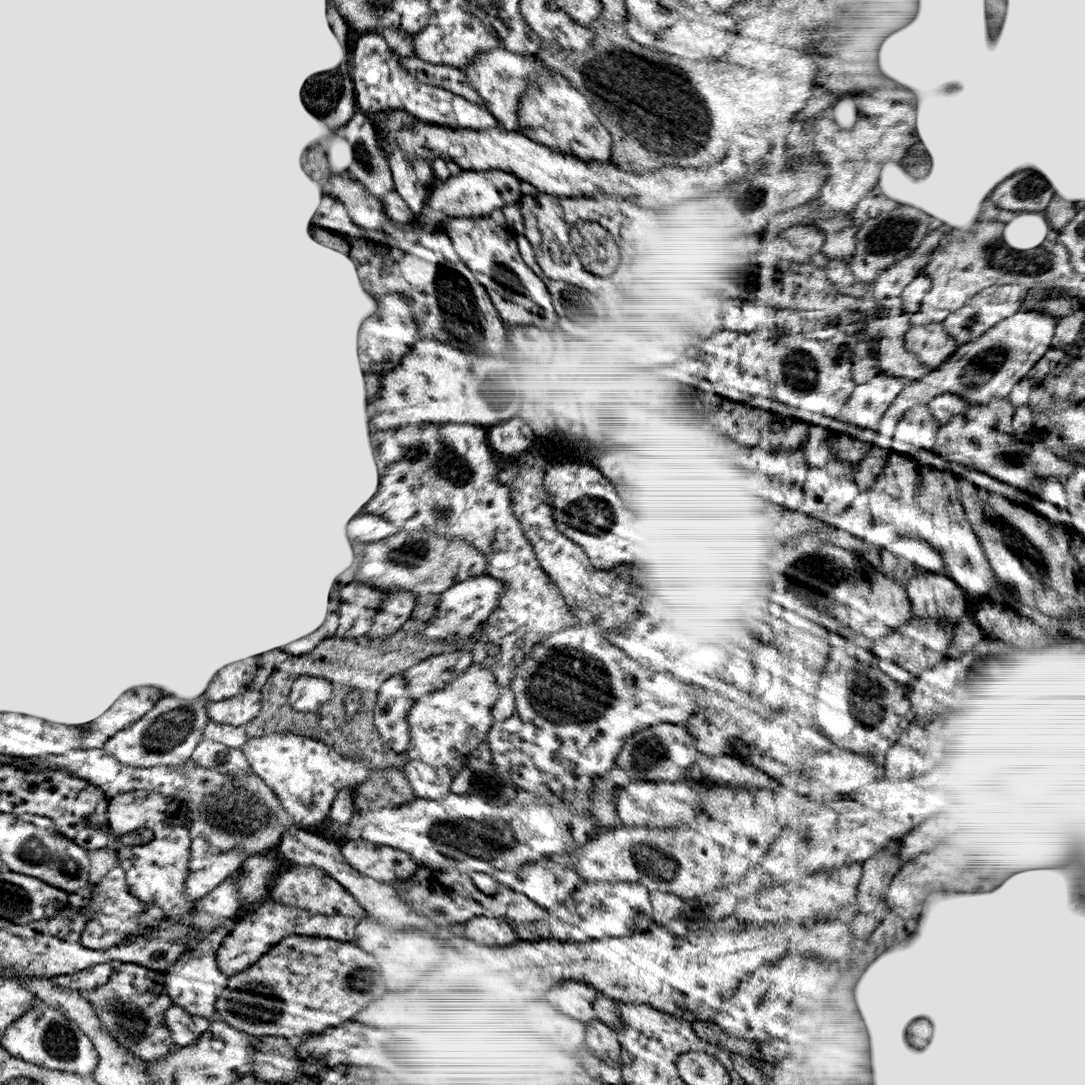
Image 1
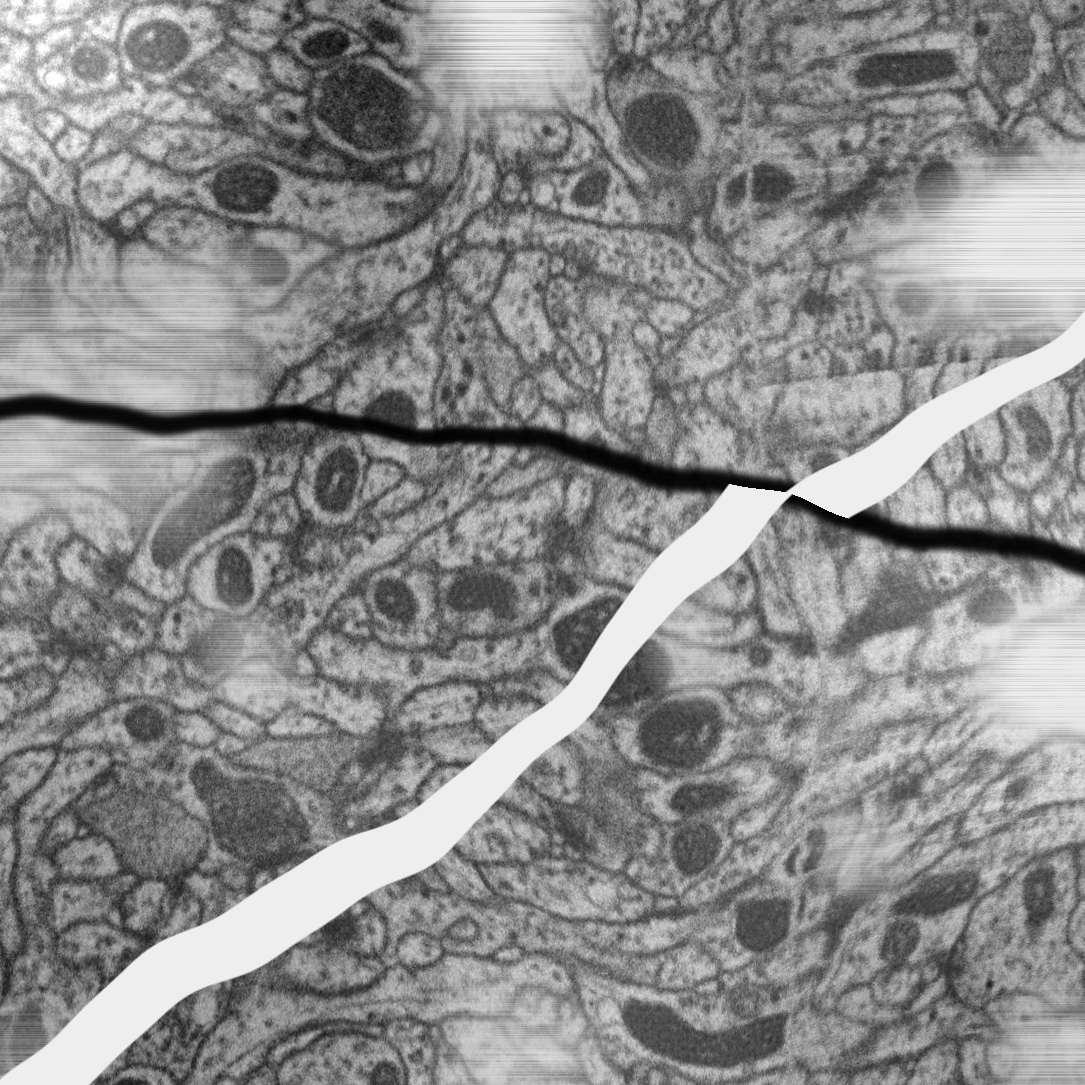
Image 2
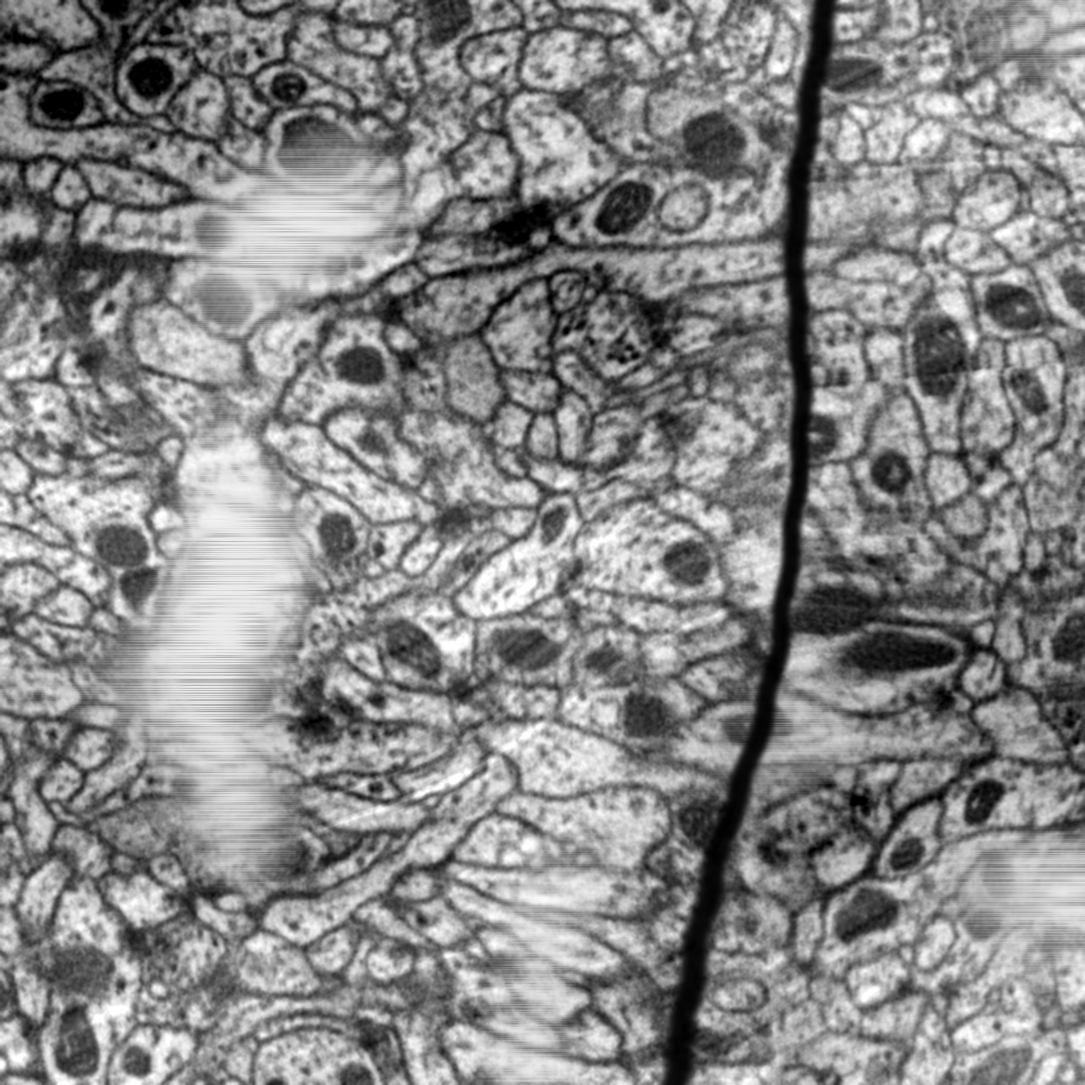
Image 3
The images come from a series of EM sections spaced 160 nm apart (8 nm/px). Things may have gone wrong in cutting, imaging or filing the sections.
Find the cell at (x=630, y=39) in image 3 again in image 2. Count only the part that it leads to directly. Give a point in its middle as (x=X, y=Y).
(x=596, y=49)

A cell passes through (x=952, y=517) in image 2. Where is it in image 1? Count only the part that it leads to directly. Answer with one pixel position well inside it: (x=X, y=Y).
(x=919, y=429)

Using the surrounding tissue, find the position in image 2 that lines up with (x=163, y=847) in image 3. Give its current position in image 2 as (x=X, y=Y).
(x=144, y=829)

